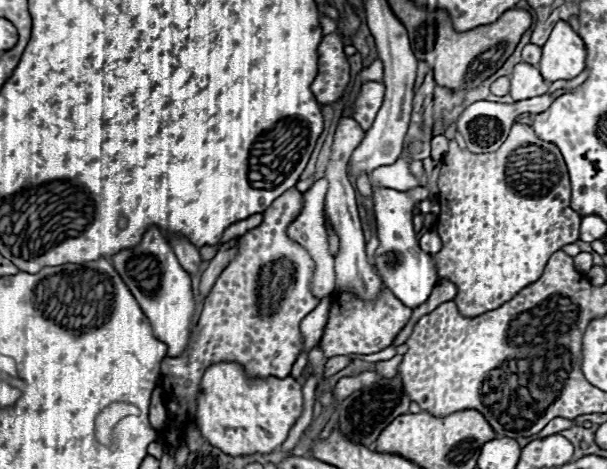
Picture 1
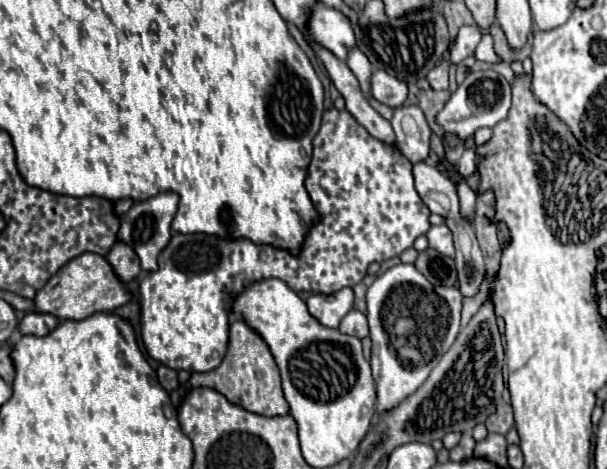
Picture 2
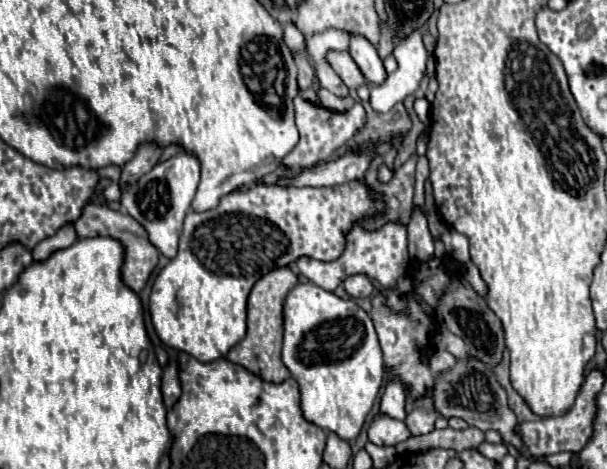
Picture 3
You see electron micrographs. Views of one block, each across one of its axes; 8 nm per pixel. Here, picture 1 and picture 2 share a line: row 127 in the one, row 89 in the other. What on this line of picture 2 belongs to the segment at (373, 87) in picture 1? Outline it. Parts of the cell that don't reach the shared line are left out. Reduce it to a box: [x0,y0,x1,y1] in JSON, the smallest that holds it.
[346,48,372,98]

